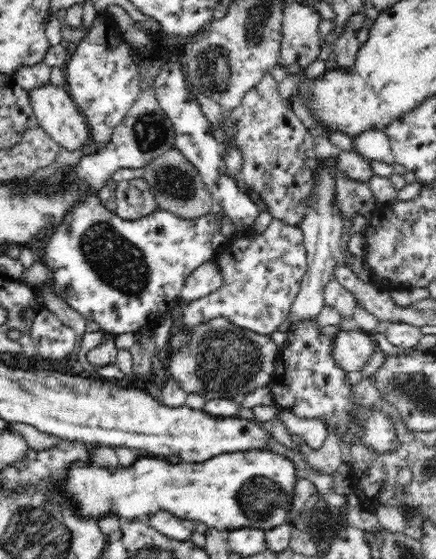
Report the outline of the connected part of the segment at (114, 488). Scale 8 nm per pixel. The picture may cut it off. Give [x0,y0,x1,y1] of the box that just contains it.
[58,450,295,534]

